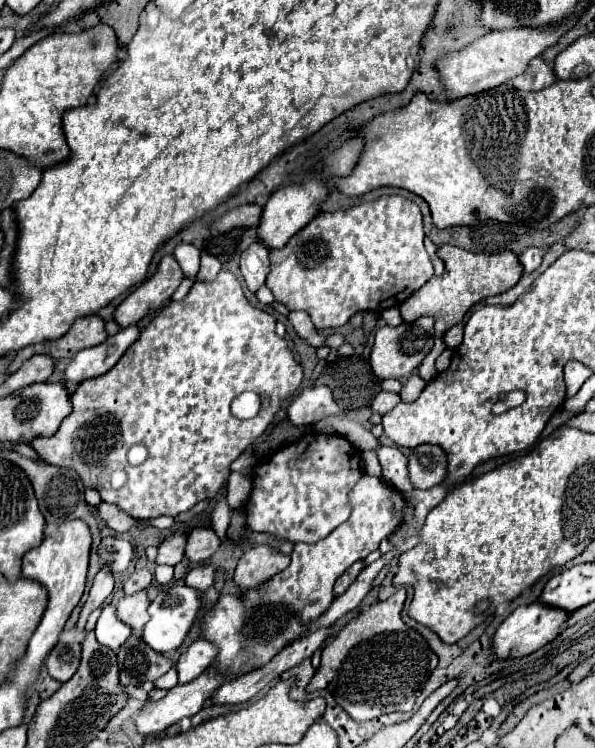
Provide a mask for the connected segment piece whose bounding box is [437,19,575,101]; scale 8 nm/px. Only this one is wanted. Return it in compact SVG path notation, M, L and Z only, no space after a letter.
M575 19L565 21L563 25L549 27L549 29L509 29L509 31L491 31L485 37L469 43L461 51L447 53L437 59L437 71L445 89L445 99L455 101L465 95L477 95L481 91L489 91L493 87L503 85L505 81L517 77L525 71L527 63L533 57L539 57L547 47L557 43L557 39L575 25Z

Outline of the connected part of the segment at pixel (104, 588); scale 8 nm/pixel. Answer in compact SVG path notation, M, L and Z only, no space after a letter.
M99 571L95 575L95 581L91 585L91 591L89 591L89 597L81 609L81 615L79 615L79 621L77 621L77 631L85 631L85 623L87 623L87 617L93 609L97 609L105 597L109 597L113 591L113 575L109 571Z

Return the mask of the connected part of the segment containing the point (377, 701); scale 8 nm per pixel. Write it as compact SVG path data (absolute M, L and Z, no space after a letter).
M399 589L387 601L371 605L349 621L323 649L321 665L309 681L307 691L327 689L353 719L361 721L393 711L413 711L421 683L427 681L437 667L437 655L419 633L403 635L409 631L401 619L405 595L405 589Z

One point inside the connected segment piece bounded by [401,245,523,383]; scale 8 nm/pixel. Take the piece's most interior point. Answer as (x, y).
(469, 277)

